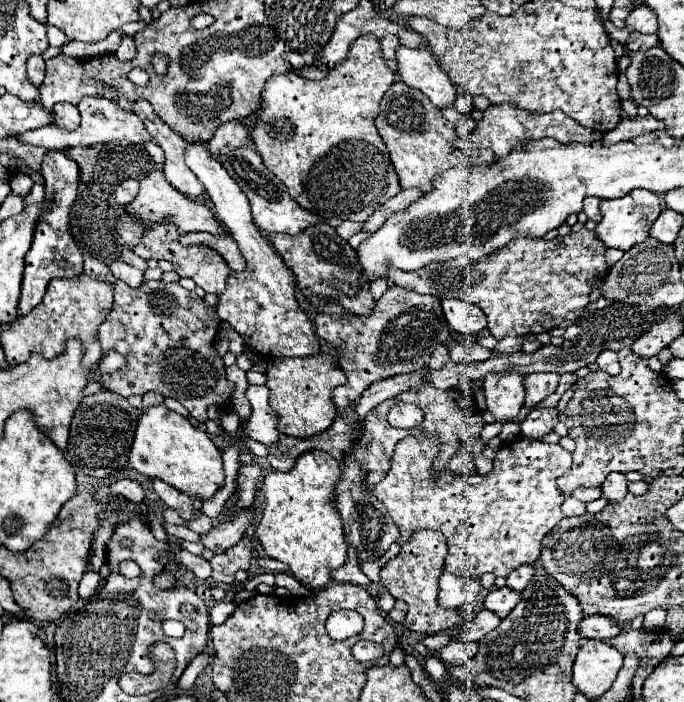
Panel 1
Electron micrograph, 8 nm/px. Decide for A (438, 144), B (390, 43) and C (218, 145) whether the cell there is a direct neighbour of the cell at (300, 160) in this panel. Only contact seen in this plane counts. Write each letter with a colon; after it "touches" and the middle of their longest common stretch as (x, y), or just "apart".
A: touches (383, 139)
B: touches (384, 58)
C: touches (250, 136)

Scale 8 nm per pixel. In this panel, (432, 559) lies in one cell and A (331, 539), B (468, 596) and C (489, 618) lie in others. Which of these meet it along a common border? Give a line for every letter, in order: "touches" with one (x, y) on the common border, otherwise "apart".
A: apart
B: touches (437, 596)
C: touches (468, 620)

